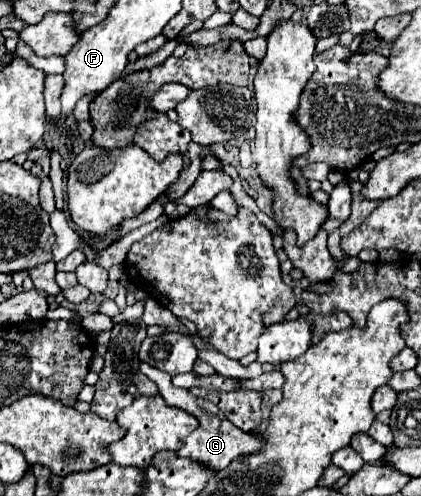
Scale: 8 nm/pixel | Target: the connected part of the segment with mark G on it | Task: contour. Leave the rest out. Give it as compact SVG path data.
M141 362L139 370L141 370L147 378L151 378L151 380L157 384L159 394L165 398L165 402L167 402L169 406L177 406L177 408L181 408L181 410L187 410L189 414L193 414L193 416L199 420L199 428L197 428L195 432L191 432L187 438L183 438L183 446L177 450L177 456L189 458L189 460L199 462L199 464L203 464L205 468L217 472L217 470L227 468L229 462L233 462L237 456L241 456L241 454L251 454L251 452L257 452L257 450L261 448L261 440L259 440L255 434L243 432L243 430L239 430L237 426L233 426L233 424L221 414L221 410L219 410L211 400L197 398L197 396L193 396L193 394L191 394L189 390L185 390L185 388L175 388L175 386L171 384L171 376L169 376L169 374L165 374L165 372L161 372L161 370L157 370L157 368L145 364L145 362Z

